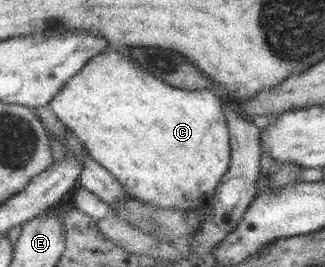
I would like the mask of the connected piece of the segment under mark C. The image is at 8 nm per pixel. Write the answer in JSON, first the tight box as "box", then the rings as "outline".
{"box":[47,46,230,222],"outline":[[[109,46],[102,49],[100,53],[96,53],[92,59],[88,59],[84,63],[84,67],[80,71],[76,71],[76,75],[72,75],[62,85],[62,89],[48,101],[47,107],[58,118],[58,121],[82,142],[82,146],[86,149],[88,155],[119,182],[128,196],[132,196],[154,208],[175,208],[180,212],[193,212],[200,222],[206,219],[206,215],[211,211],[212,203],[215,202],[215,188],[219,185],[220,179],[230,165],[229,133],[222,100],[218,99],[212,91],[209,89],[186,91],[185,89],[172,87],[161,79],[150,75],[142,67],[138,67],[128,55],[118,53]]]}

